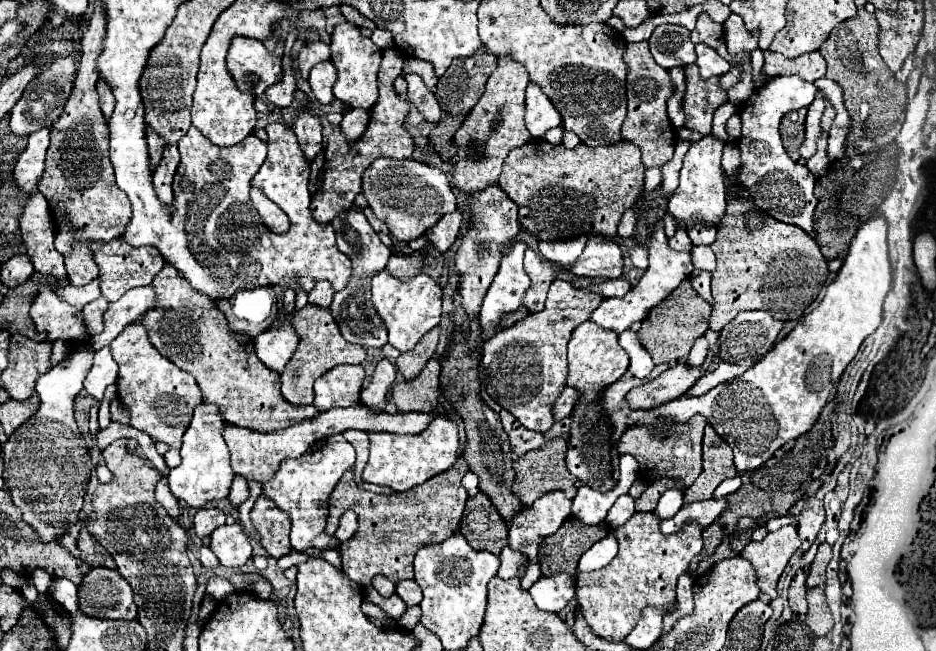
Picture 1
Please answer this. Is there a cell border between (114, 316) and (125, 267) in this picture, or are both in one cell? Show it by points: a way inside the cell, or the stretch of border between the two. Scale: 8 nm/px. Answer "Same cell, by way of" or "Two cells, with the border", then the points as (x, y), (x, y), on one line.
Two cells, with the border (109, 303), (116, 302), (116, 300), (119, 300), (126, 292), (128, 292), (128, 290), (131, 290), (132, 288), (142, 286), (146, 287), (151, 285)

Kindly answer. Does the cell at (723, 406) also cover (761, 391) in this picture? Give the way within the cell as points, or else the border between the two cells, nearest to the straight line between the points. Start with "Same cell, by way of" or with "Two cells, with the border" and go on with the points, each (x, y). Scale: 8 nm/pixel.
Same cell, by way of (742, 395)

